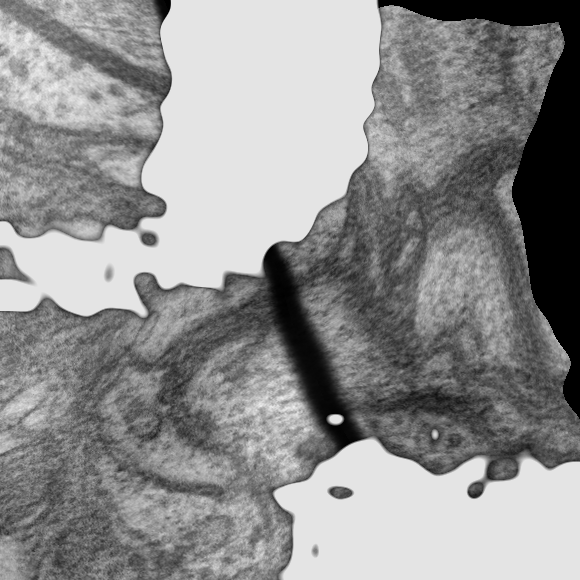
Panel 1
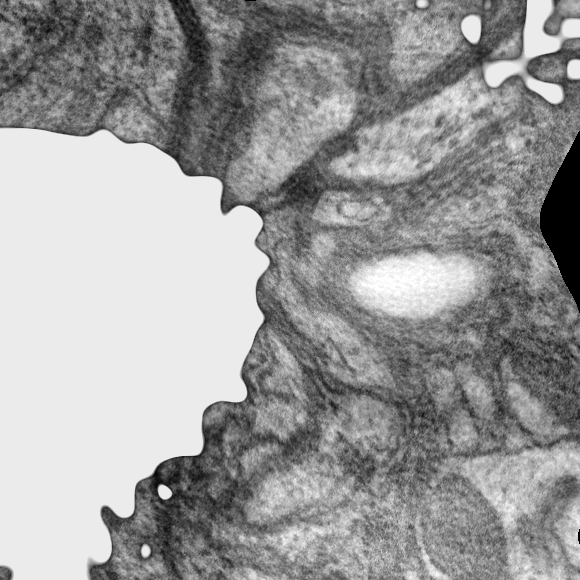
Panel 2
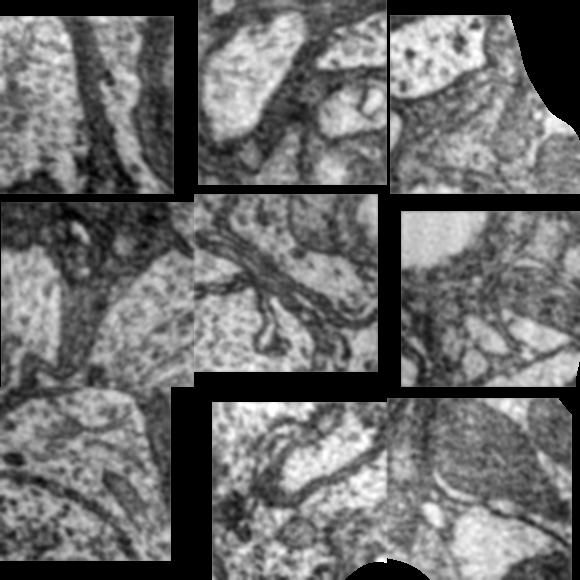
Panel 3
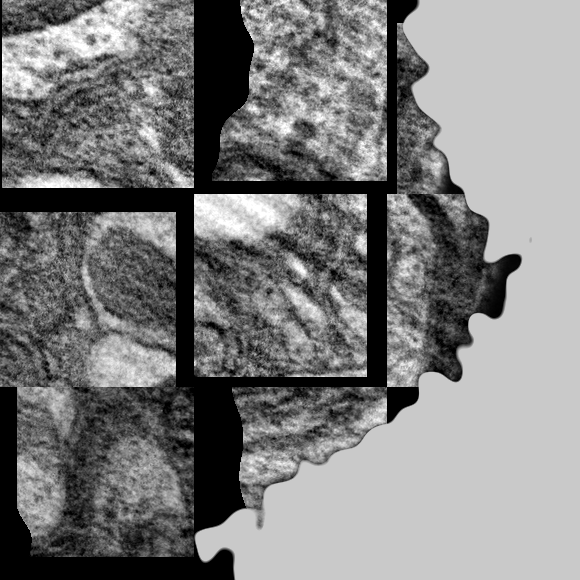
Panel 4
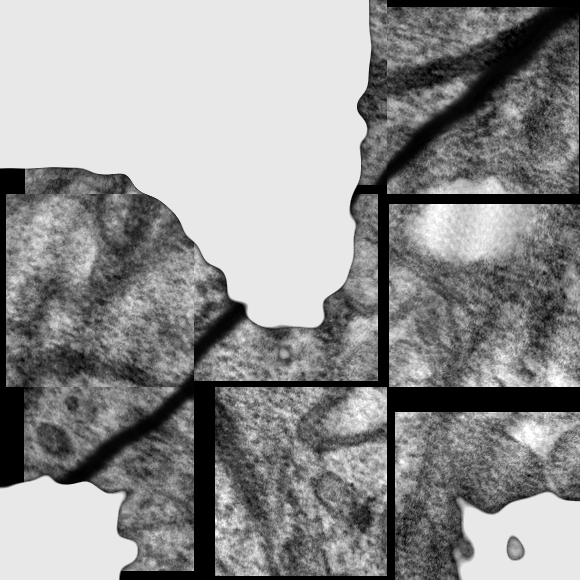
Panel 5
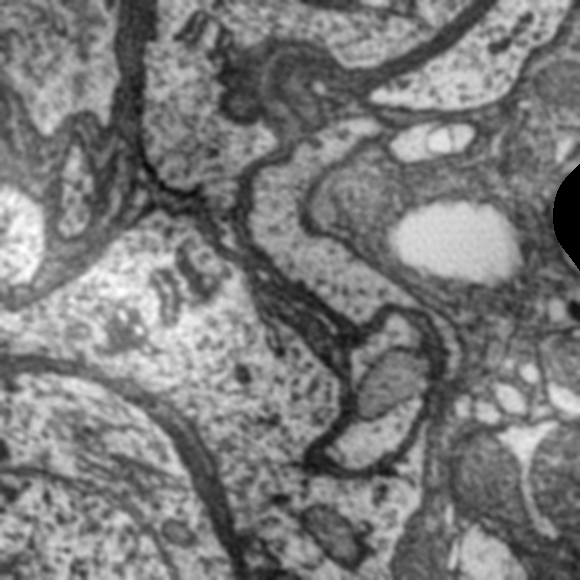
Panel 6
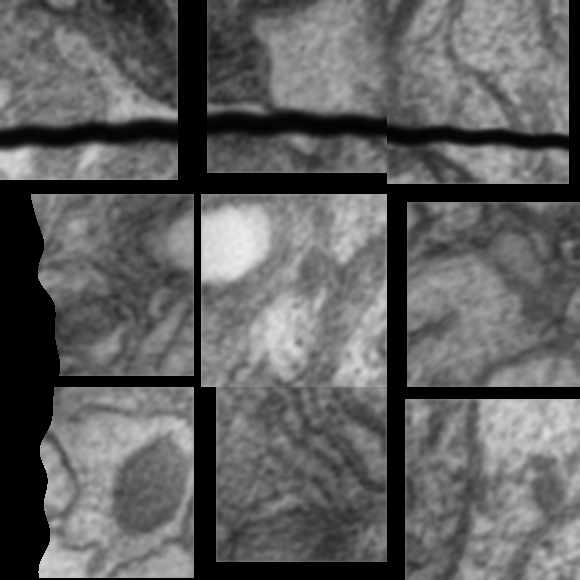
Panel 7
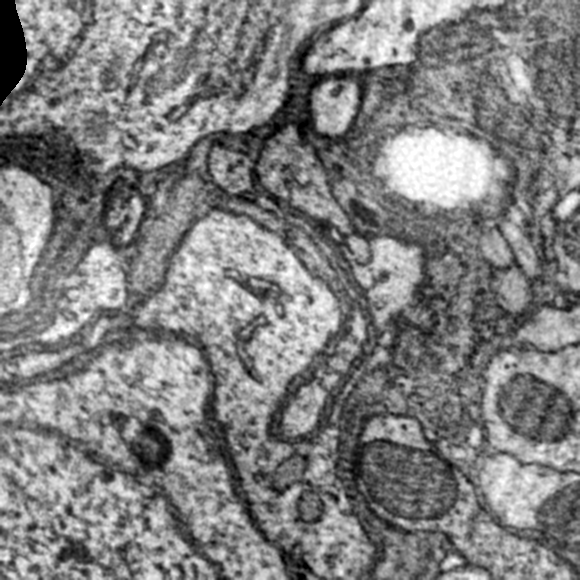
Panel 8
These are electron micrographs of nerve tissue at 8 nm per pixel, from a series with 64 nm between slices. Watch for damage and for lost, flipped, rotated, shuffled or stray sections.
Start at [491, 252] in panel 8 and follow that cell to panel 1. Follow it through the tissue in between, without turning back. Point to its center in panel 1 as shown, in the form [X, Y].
[62, 404]

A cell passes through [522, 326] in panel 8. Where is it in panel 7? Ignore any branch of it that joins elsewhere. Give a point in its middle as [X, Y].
[80, 393]

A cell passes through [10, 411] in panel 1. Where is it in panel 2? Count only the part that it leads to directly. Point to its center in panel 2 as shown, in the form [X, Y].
[478, 394]

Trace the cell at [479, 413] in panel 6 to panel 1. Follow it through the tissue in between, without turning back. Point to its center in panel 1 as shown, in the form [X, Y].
[35, 421]

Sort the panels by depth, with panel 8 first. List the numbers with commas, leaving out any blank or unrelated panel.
8, 7, 4, 2, 3, 1, 5, 6

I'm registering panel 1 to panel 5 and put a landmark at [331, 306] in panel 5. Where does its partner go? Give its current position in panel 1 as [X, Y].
[182, 351]

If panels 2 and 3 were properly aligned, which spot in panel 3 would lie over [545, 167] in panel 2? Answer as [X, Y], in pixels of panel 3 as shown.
[513, 110]

